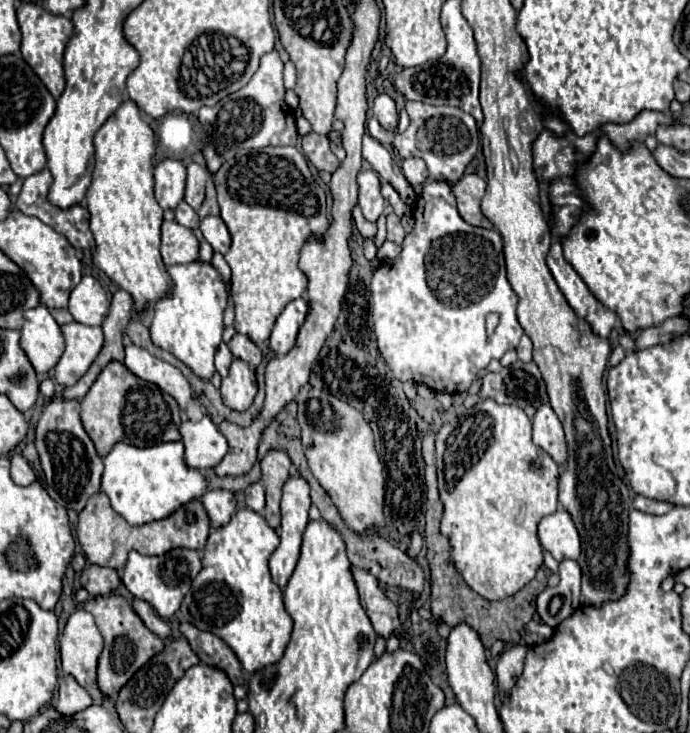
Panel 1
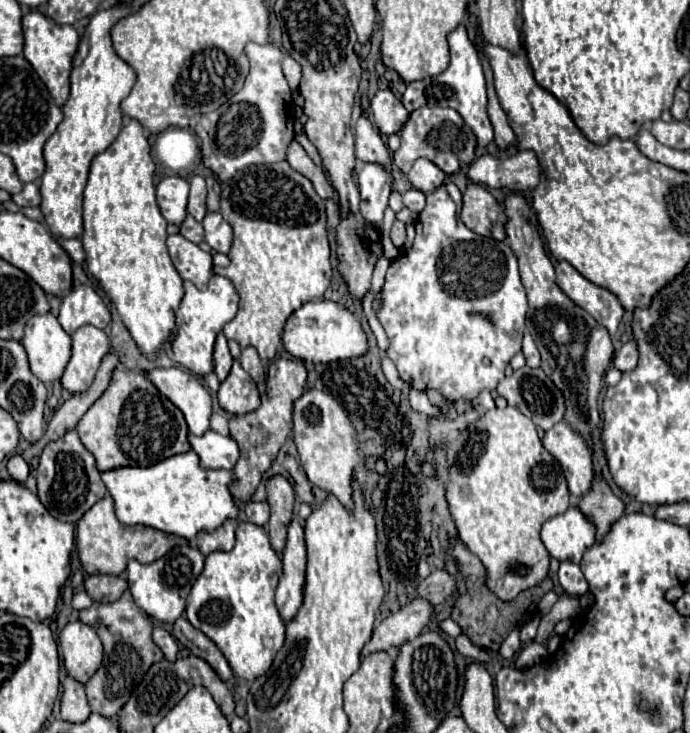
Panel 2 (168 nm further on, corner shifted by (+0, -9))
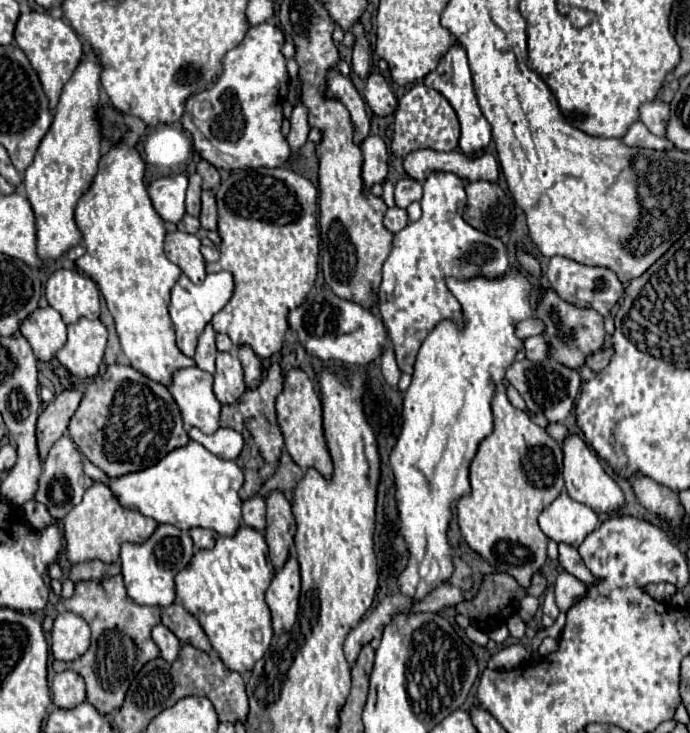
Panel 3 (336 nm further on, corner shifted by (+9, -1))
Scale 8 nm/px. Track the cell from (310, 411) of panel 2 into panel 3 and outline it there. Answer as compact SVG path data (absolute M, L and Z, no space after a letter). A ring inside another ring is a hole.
M293 369L285 375L285 387L283 387L281 395L277 397L277 423L283 431L285 447L291 455L291 459L303 471L313 467L329 481L333 477L333 461L331 461L325 431L323 431L321 395L319 395L319 389L315 387L315 383L301 369Z

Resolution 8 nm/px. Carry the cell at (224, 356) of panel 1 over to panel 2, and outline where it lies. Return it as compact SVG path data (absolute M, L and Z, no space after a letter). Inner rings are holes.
M220 333L216 337L216 345L214 345L214 373L218 375L220 381L224 381L230 373L230 367L232 367L232 355L228 351L228 345L226 345L226 337Z

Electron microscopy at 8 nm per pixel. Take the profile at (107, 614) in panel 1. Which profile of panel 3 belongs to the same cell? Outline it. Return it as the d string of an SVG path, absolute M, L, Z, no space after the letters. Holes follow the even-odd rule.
M115 575L105 583L77 583L71 599L59 599L57 611L71 611L83 617L91 627L91 647L83 657L67 663L65 669L77 671L87 685L87 701L103 715L121 707L129 683L137 671L151 659L159 657L159 647L151 639L151 629L161 621L161 609L133 603L123 585L123 577Z

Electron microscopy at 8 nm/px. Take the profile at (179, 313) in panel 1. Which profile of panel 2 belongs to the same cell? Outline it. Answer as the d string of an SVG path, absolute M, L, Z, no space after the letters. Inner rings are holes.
M212 275L204 291L196 289L194 283L184 281L184 291L186 293L184 293L182 305L176 311L176 331L170 341L172 359L196 375L206 375L212 371L214 339L222 331L222 327L234 319L238 311L238 291L230 283L230 279L222 275Z

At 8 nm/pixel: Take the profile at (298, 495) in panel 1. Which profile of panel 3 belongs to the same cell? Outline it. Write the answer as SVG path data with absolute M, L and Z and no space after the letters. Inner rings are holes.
M289 551L289 559L285 565L275 573L265 599L271 609L273 619L273 631L275 635L281 635L293 627L297 619L297 601L299 601L299 589L301 589L301 575L299 575L299 563L295 557L295 551Z

